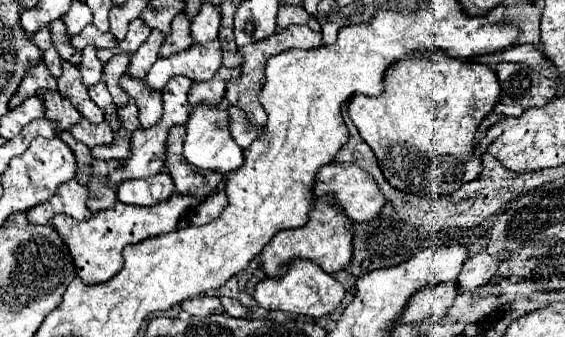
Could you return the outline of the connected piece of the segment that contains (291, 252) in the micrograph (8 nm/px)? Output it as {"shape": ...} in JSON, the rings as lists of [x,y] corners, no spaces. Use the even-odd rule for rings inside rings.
{"shape":[[[330,195],[318,197],[314,201],[310,221],[304,227],[280,231],[272,237],[272,241],[262,249],[260,261],[262,269],[268,277],[274,277],[278,273],[278,267],[292,263],[296,259],[310,259],[318,263],[326,273],[336,273],[344,269],[352,259],[352,219],[346,217],[346,213],[336,205],[336,201]]]}

